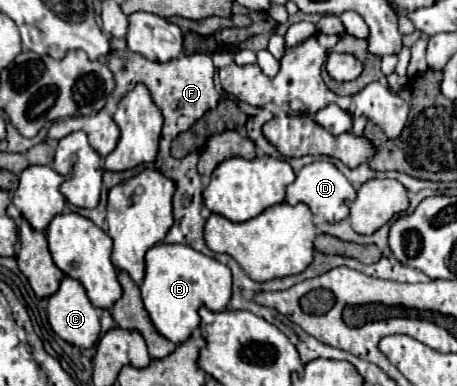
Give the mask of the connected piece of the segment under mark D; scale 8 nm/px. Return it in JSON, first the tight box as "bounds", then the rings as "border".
{"bounds":[286,160,356,224],"border":[[[318,160],[312,164],[306,164],[298,174],[296,180],[286,188],[286,202],[288,204],[298,204],[304,202],[312,214],[320,214],[326,222],[334,224],[344,218],[348,218],[348,202],[356,198],[356,190],[352,184],[346,180],[346,176],[328,160]]]}

